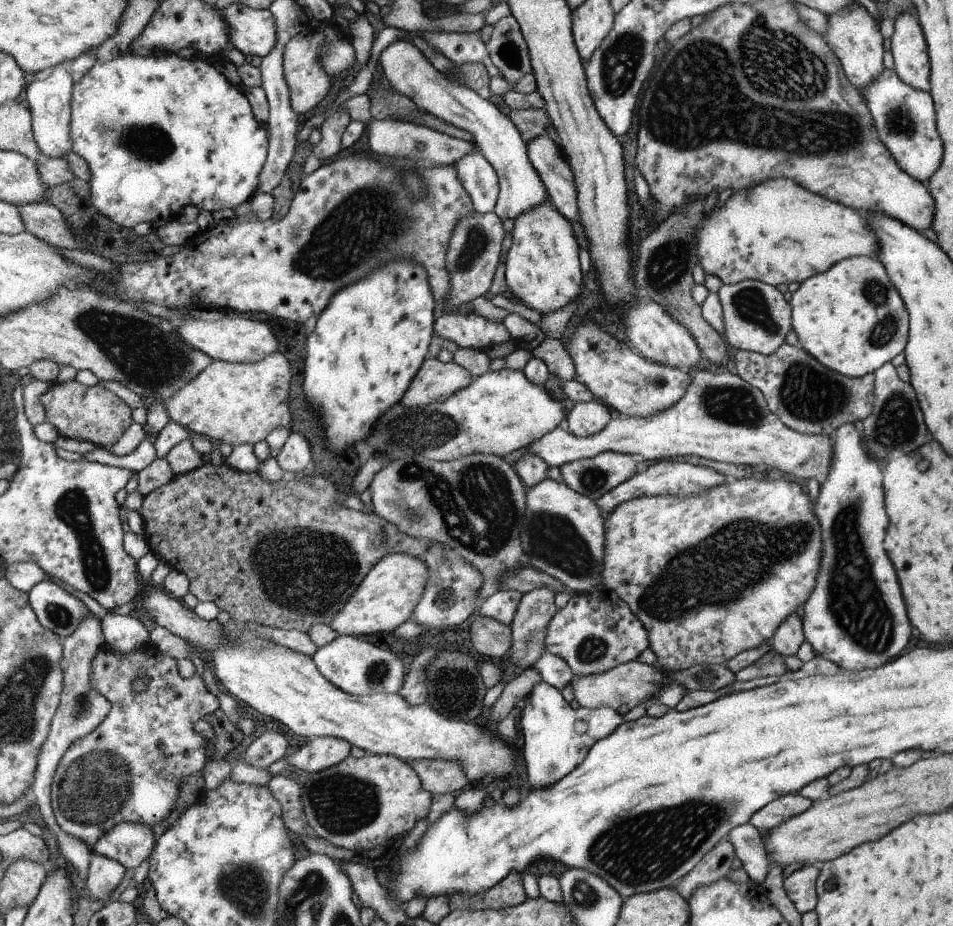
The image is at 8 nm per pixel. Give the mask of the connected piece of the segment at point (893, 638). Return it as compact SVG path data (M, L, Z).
M854 423L843 424L831 436L833 459L826 478L820 480L815 513L823 542L820 559L822 566L819 566L813 592L811 590L803 604L805 615L802 620L805 638L816 654L848 672L884 666L892 658L900 656L912 636L912 626L910 620L906 620L906 604L902 600L898 576L882 546L888 526L888 516L884 512L883 473L878 462L866 452L861 437L859 424Z

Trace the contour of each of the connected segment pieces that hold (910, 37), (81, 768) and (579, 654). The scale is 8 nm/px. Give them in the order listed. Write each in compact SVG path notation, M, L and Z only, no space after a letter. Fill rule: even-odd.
M908 11L901 12L894 20L894 33L890 38L891 51L894 56L894 70L898 73L903 83L909 84L909 87L914 87L920 90L930 90L930 59L926 39L920 26L917 15Z
M149 640L147 644L148 645L142 645L134 649L132 652L123 653L115 646L106 645L105 642L104 646L94 655L90 667L89 683L97 693L100 693L110 703L110 710L106 718L104 718L92 732L89 732L86 736L77 738L70 744L54 771L50 798L56 822L66 834L76 836L78 840L85 842L90 852L94 854L97 853L92 849L97 846L99 840L119 823L140 823L153 828L156 824L160 824L162 820L166 820L166 818L172 814L174 804L176 804L176 800L178 800L178 796L180 796L182 778L192 776L192 774L196 774L196 772L200 774L200 770L203 770L204 764L208 761L208 755L210 755L209 742L204 742L205 737L193 731L192 725L197 720L202 720L206 714L212 714L212 712L218 710L218 706L220 706L220 704L218 704L218 698L206 688L204 679L202 679L198 673L196 673L192 679L183 678L180 673L178 673L178 661L175 658L160 651L156 646L152 645ZM138 677L145 677L144 690L135 691L133 687L133 680Z
M604 588L587 595L572 595L565 608L557 610L549 624L546 639L547 652L560 657L572 669L576 677L597 675L614 667L638 661L638 658L650 648L649 632L630 607L615 592Z

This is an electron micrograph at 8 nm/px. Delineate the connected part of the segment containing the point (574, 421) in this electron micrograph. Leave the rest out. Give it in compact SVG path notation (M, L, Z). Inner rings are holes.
M600 400L576 403L566 419L568 430L577 437L591 437L607 427L611 421L608 407Z

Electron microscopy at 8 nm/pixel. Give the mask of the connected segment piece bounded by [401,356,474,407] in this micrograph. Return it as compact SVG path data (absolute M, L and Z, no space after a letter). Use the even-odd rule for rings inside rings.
M428 356L401 402L408 407L417 407L442 401L472 384L473 378L471 372L459 364L443 363Z

